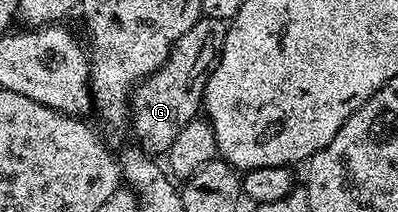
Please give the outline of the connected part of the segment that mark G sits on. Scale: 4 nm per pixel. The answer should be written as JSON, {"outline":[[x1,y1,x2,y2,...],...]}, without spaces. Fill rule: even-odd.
{"outline":[[201,16,182,38,172,47,172,55,168,57,167,62,157,70,151,72,146,80,141,80,135,85,134,91,130,97,130,125,136,131,139,147,143,148,149,154,166,154,170,146,174,146,174,138,178,138,178,130,186,126,186,122,197,119,204,103,204,87,208,81,208,76,216,66,216,61,220,59,220,52,224,49,226,34,228,33,228,24,218,18,206,18]]}

